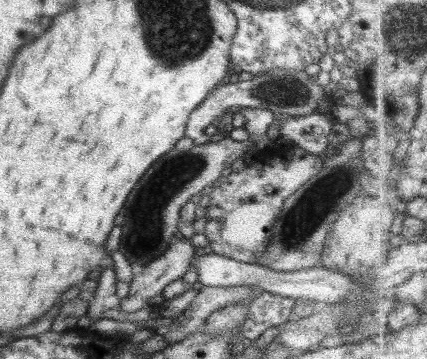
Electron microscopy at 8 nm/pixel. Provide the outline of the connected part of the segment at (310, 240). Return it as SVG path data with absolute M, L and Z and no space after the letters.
M357 152L354 158L342 166L323 167L283 201L282 208L269 230L270 240L263 248L265 253L255 263L274 272L292 272L318 264L324 240L338 211L342 210L342 206L350 204L368 186L365 173L362 159Z

